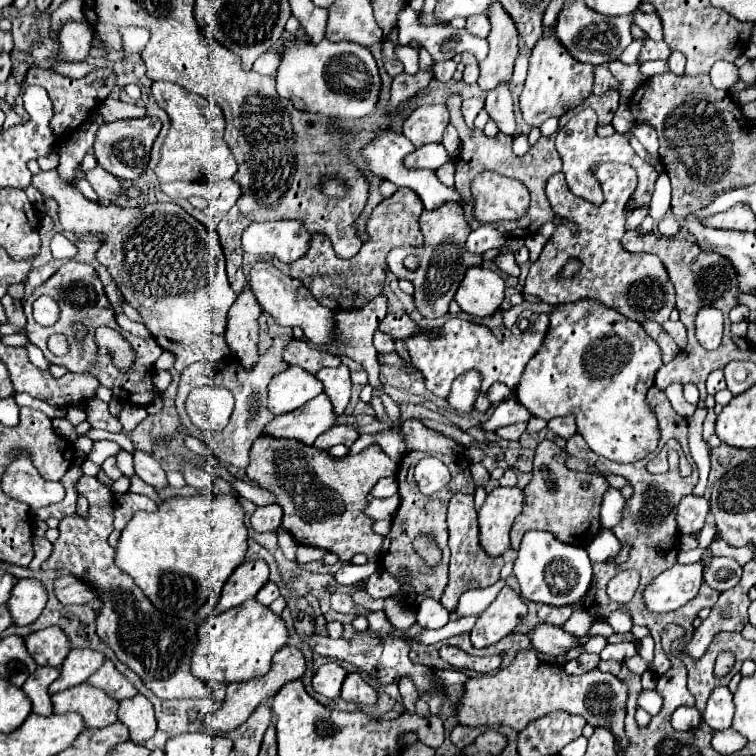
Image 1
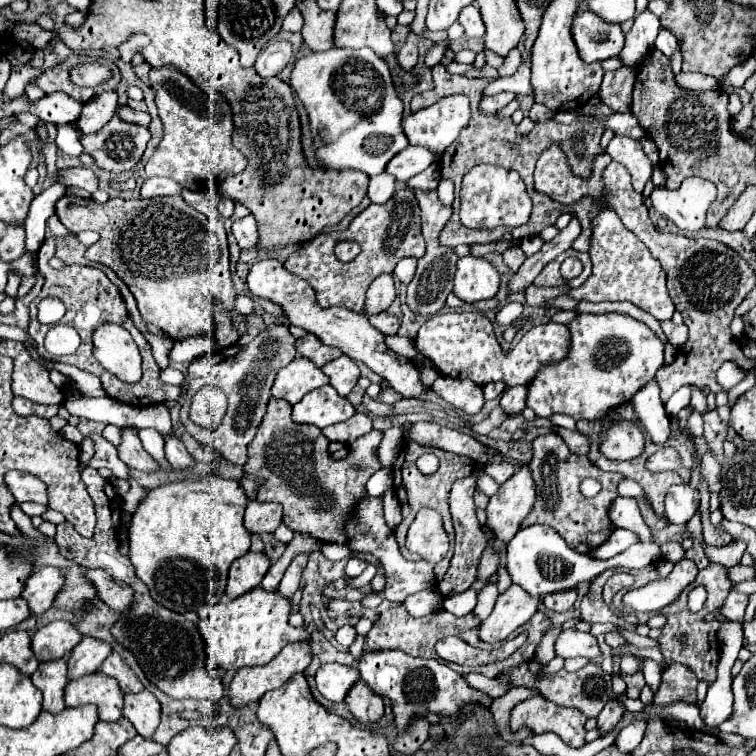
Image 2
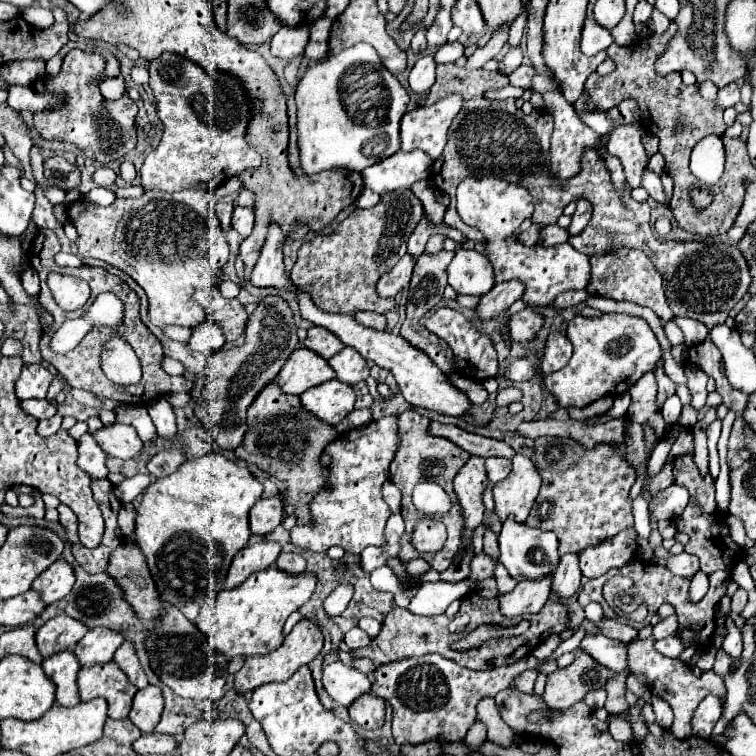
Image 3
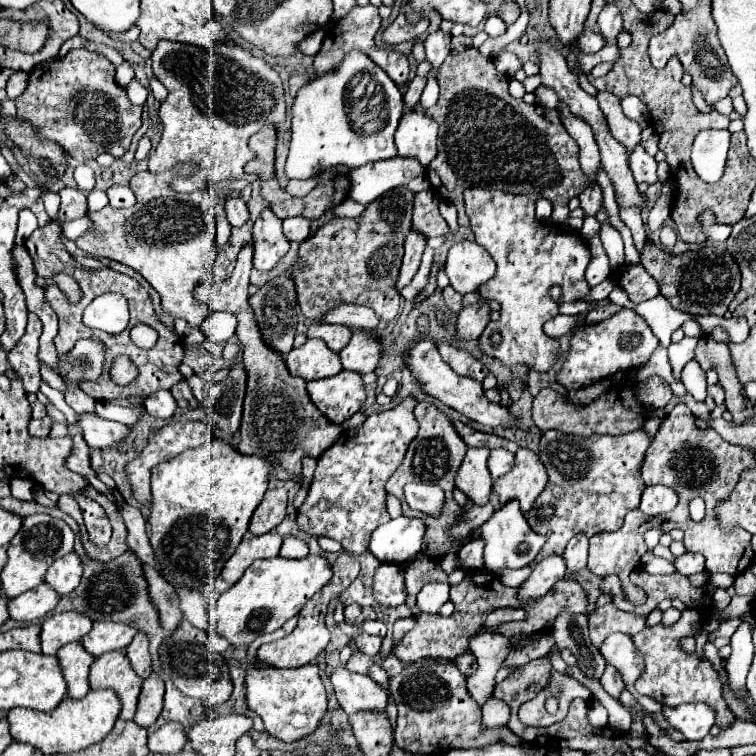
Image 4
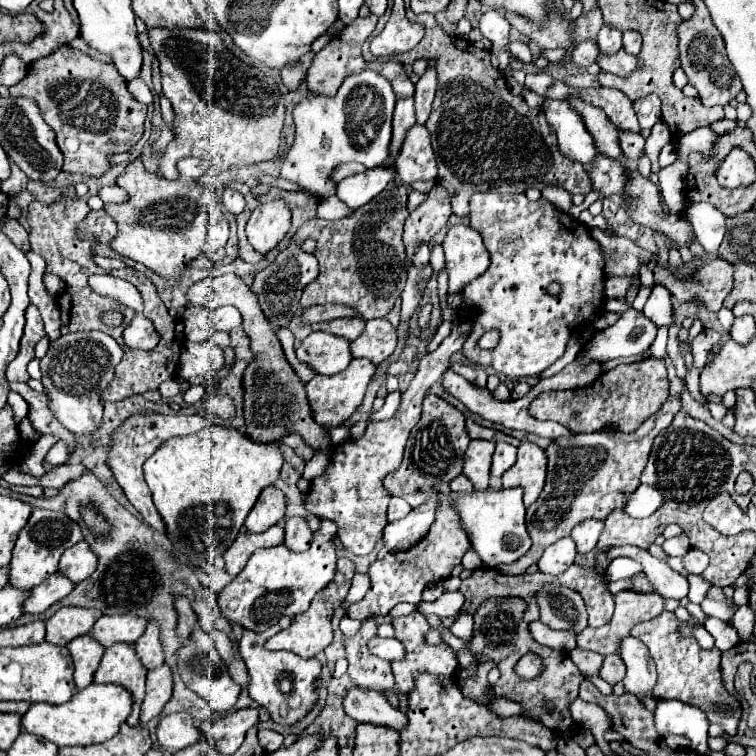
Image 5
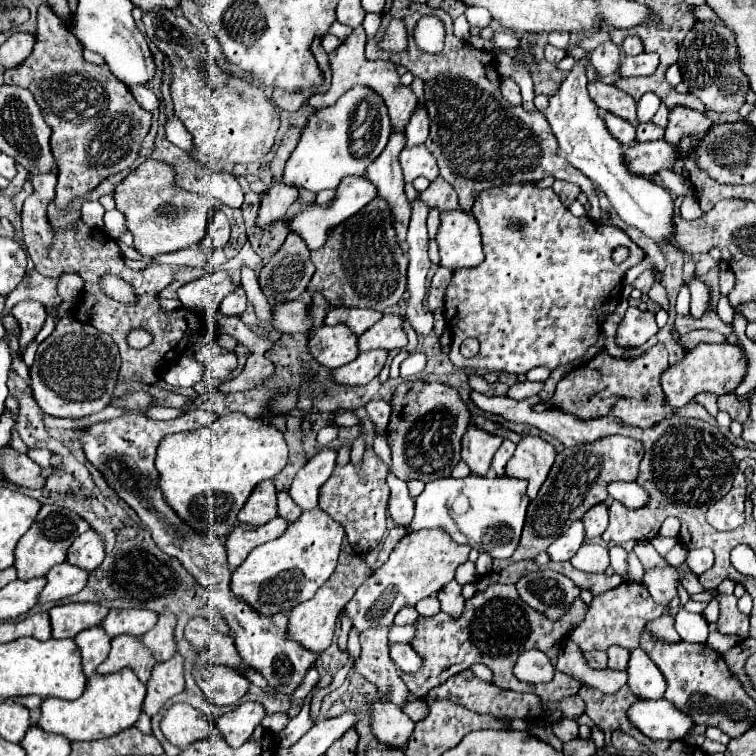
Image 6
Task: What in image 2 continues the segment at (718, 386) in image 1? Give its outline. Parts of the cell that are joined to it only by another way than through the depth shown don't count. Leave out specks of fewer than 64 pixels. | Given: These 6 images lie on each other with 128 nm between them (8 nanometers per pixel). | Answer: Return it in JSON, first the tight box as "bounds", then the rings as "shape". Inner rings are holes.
{"bounds":[716,360,746,390],"shape":[[[732,360],[724,362],[724,364],[720,366],[718,374],[716,374],[716,378],[718,378],[718,382],[720,382],[720,386],[722,386],[724,390],[730,390],[730,388],[736,386],[738,382],[742,382],[744,376],[746,376],[746,370],[740,368],[740,366],[738,366],[736,362],[732,362]]]}

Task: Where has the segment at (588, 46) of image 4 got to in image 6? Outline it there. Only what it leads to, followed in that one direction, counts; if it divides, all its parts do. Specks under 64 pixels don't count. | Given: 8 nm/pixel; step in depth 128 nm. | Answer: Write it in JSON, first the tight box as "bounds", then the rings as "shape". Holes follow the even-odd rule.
{"bounds":[546,58,676,246],"shape":[[[584,58],[572,68],[570,76],[550,98],[550,106],[546,110],[546,120],[550,122],[550,128],[558,138],[560,154],[606,194],[606,198],[610,200],[610,204],[626,224],[638,228],[656,244],[674,246],[674,236],[676,236],[674,202],[666,188],[646,178],[644,174],[630,172],[622,152],[622,144],[608,132],[604,120],[600,118],[598,106],[588,96],[586,90],[588,80],[584,74],[586,62],[588,60]]]}

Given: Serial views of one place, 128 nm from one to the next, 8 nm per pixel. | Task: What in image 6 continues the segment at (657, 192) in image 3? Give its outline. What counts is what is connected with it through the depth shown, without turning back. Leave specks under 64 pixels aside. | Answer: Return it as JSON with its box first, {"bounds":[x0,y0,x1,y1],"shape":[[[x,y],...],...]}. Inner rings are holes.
{"bounds":[604,112,636,144],"shape":[[[604,112],[604,122],[606,122],[606,128],[612,132],[612,136],[616,136],[616,140],[620,140],[620,144],[628,144],[636,138],[636,128],[628,120],[624,120],[612,112]]]}

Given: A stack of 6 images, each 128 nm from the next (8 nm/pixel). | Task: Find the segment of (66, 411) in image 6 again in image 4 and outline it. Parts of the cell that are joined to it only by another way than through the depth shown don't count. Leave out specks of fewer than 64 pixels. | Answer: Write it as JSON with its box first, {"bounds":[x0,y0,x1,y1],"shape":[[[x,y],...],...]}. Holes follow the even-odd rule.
{"bounds":[58,340,128,448],"shape":[[[78,340],[74,348],[58,358],[60,378],[80,386],[84,380],[98,380],[106,364],[106,350],[100,340]],[[92,412],[78,414],[78,428],[82,430],[82,436],[90,448],[114,446],[116,442],[124,440],[124,436],[128,434],[128,426],[120,422],[104,420]]]}

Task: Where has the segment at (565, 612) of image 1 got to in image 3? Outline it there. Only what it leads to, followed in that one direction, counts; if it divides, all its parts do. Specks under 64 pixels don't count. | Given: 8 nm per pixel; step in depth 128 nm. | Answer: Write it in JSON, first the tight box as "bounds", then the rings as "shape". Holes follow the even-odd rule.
{"bounds":[552,554,580,598],"shape":[[[564,554],[560,556],[560,564],[554,572],[554,582],[552,582],[552,590],[562,598],[570,598],[572,594],[578,592],[580,588],[580,562],[578,562],[578,554]]]}

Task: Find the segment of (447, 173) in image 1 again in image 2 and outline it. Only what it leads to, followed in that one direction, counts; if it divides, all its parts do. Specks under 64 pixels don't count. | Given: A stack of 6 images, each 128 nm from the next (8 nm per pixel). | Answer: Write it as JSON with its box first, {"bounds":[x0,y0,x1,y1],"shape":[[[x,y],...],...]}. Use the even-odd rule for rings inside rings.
{"bounds":[438,180,454,204],"shape":[[[440,180],[438,198],[440,198],[442,204],[452,204],[452,200],[454,200],[454,184],[450,180]]]}

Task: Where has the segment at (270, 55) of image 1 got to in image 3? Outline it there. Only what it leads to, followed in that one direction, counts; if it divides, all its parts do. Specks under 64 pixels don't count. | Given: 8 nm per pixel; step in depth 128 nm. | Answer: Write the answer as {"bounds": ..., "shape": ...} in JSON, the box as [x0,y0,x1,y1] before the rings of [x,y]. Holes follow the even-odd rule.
{"bounds":[270,28,308,58],"shape":[[[280,28],[272,40],[270,40],[270,46],[272,46],[272,54],[278,56],[278,58],[296,58],[304,52],[308,44],[308,30],[306,28]]]}

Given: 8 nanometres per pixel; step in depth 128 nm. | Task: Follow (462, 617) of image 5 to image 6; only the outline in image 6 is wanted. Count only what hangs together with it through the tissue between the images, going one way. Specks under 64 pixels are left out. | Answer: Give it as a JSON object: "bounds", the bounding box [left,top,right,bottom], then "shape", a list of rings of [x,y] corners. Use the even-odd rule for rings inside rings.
{"bounds":[438,580,464,616],"shape":[[[452,580],[438,592],[438,600],[440,600],[444,612],[448,612],[452,616],[460,616],[460,612],[464,608],[464,598],[462,598],[460,590],[462,590],[462,586],[456,580]]]}

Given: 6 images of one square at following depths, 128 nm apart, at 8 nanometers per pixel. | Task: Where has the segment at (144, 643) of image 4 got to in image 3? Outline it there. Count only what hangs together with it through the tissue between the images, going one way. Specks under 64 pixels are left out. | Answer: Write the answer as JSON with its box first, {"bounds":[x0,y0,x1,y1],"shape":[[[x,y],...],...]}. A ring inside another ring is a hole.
{"bounds":[114,640,148,688],"shape":[[[126,640],[114,654],[114,662],[128,674],[130,682],[136,686],[136,688],[146,688],[148,686],[148,678],[140,666],[140,660],[136,656],[136,650],[134,650],[134,644],[130,640]]]}

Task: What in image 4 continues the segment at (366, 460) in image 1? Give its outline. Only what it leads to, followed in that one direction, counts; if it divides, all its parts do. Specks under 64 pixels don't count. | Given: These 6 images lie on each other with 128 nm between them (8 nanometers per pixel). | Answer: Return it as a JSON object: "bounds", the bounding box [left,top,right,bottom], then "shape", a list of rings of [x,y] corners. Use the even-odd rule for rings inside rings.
{"bounds":[194,246,340,474],"shape":[[[246,246],[234,266],[228,280],[216,284],[200,284],[194,288],[198,302],[206,302],[210,310],[232,312],[238,318],[236,336],[242,342],[242,362],[246,370],[246,398],[242,412],[242,426],[238,430],[238,450],[244,454],[254,454],[262,458],[272,458],[280,462],[288,472],[300,474],[300,460],[304,454],[318,458],[328,450],[340,436],[340,426],[332,424],[324,414],[312,404],[306,382],[300,376],[288,372],[286,362],[280,352],[272,350],[262,338],[256,324],[254,312],[248,304],[248,276],[252,270],[252,246]]]}

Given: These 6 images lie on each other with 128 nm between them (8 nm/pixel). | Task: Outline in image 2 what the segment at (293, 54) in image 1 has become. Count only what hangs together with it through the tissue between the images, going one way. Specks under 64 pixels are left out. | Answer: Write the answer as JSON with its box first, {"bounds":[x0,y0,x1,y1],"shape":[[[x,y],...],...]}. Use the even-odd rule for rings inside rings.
{"bounds":[290,48,440,190],"shape":[[[330,48],[328,52],[298,58],[290,84],[308,112],[320,166],[334,170],[354,168],[374,176],[384,170],[394,154],[408,146],[400,126],[404,104],[396,94],[386,62],[370,48]],[[428,168],[424,170],[420,176],[416,176],[414,180],[410,180],[412,188],[420,188],[420,190],[434,190],[440,182],[440,168]]]}

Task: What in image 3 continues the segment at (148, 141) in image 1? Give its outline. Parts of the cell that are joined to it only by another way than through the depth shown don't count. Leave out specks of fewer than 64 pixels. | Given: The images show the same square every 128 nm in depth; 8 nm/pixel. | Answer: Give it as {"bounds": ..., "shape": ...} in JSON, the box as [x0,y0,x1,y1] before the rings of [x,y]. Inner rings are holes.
{"bounds":[32,50,136,164],"shape":[[[70,50],[64,56],[62,68],[56,76],[38,78],[32,88],[38,94],[54,94],[62,96],[62,104],[48,112],[32,114],[32,128],[38,130],[42,140],[60,140],[74,144],[78,150],[94,152],[100,164],[108,164],[112,160],[124,158],[136,146],[136,104],[124,94],[122,98],[108,102],[100,92],[100,76],[104,74],[106,60],[102,54]]]}

